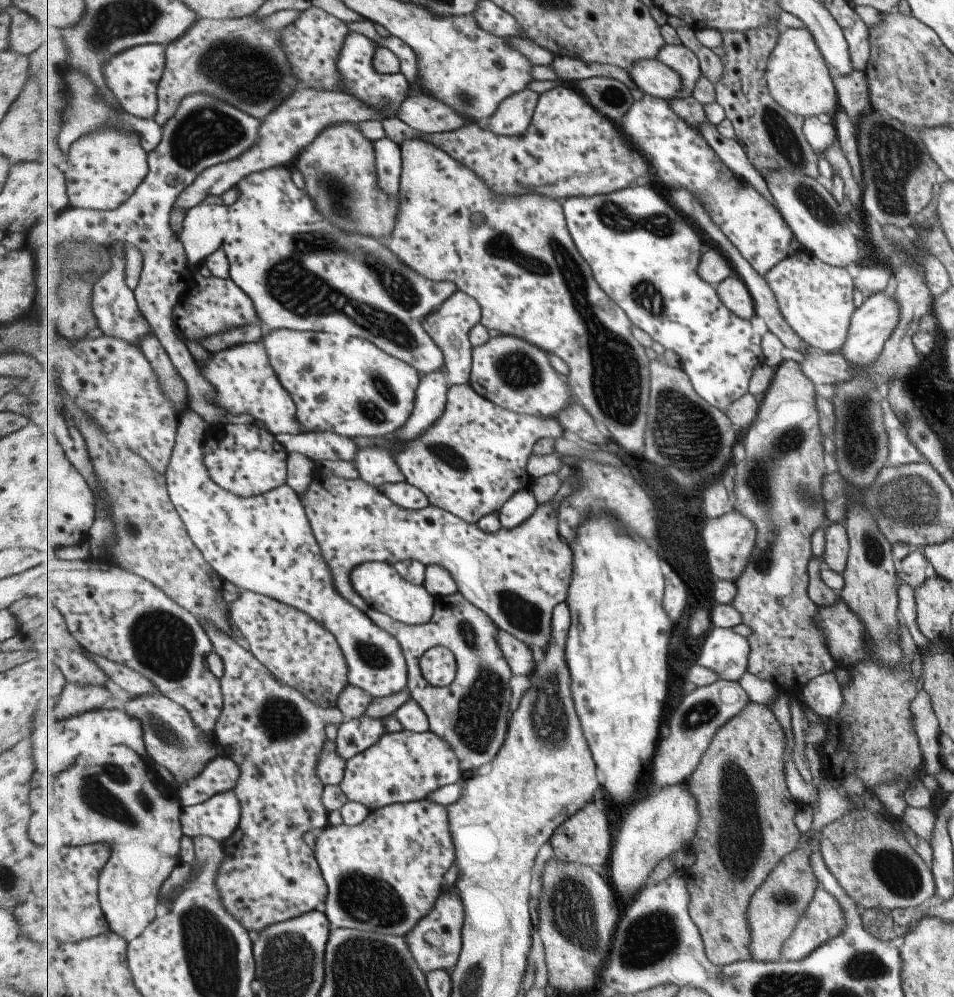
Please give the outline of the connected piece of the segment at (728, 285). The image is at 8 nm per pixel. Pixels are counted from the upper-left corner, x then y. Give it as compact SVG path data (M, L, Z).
M737 274L720 282L717 290L720 292L720 298L725 306L728 306L729 310L733 310L737 316L741 316L745 320L751 320L755 316L756 303L747 284Z

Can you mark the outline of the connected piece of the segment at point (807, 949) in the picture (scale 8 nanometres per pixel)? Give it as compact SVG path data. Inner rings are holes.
M821 888L816 890L813 900L809 902L805 918L801 918L796 933L787 942L781 960L797 962L819 948L829 938L841 934L845 926L837 898Z

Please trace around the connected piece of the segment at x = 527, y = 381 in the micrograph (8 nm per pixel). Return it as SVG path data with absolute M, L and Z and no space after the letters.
M499 334L472 352L471 386L485 398L510 411L557 419L577 402L569 380L549 363L548 351L517 336Z

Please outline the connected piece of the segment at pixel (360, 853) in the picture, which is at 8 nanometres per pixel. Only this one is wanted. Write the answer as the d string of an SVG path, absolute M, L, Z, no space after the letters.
M428 799L373 810L360 825L349 826L345 822L339 826L329 824L317 836L314 851L325 882L328 882L324 910L333 928L403 937L433 910L443 892L443 876L457 860L456 843L453 842L453 830L449 824L449 808Z

